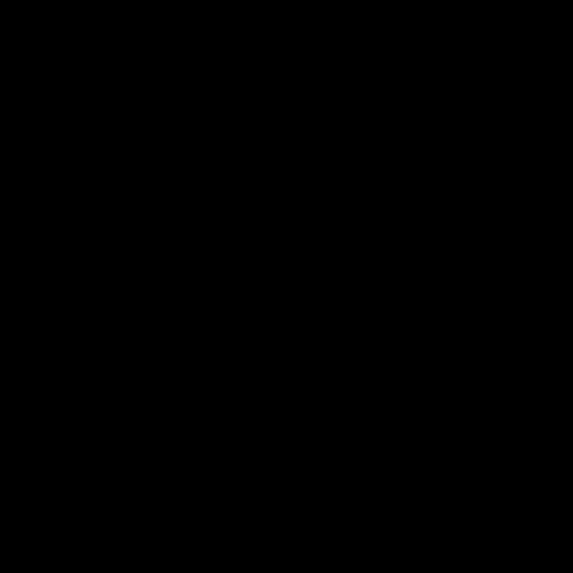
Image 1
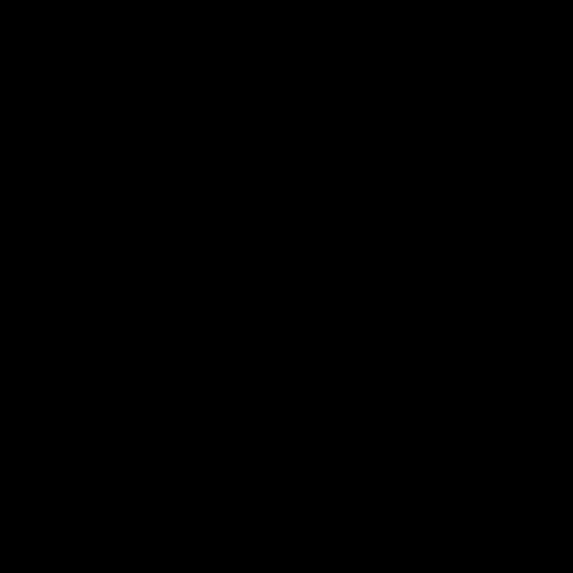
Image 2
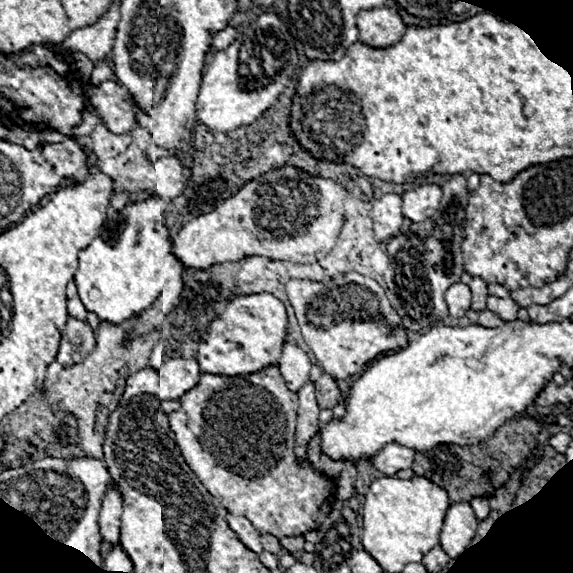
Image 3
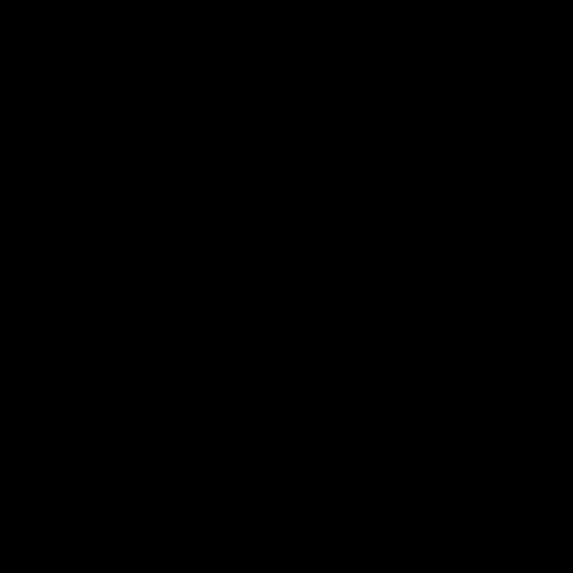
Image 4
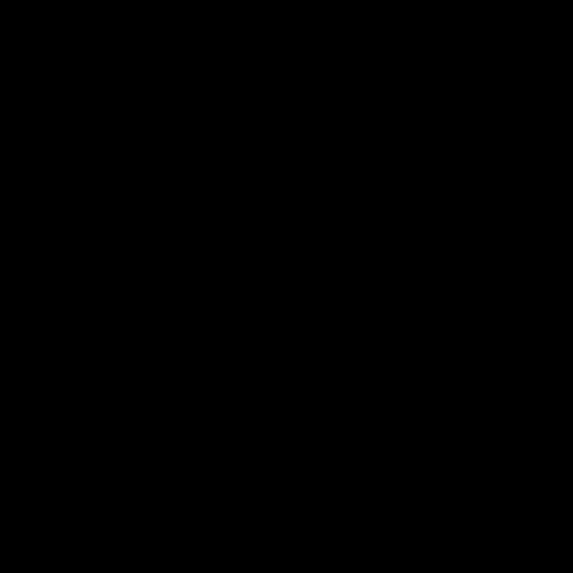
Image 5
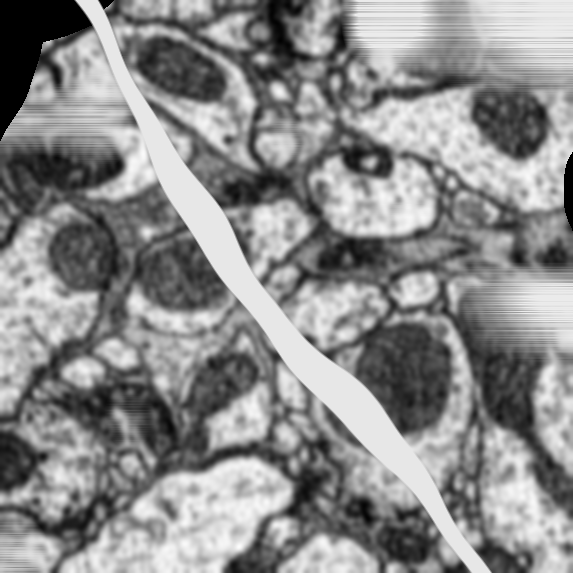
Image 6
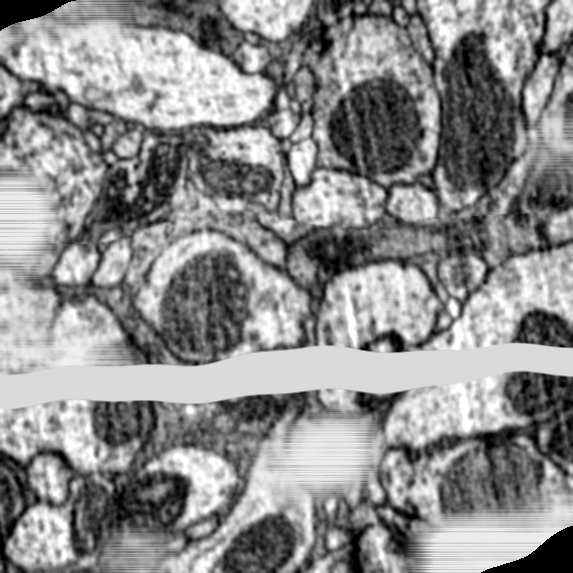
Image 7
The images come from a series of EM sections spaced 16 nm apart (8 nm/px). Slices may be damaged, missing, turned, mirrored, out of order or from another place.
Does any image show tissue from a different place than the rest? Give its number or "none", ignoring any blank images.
none

